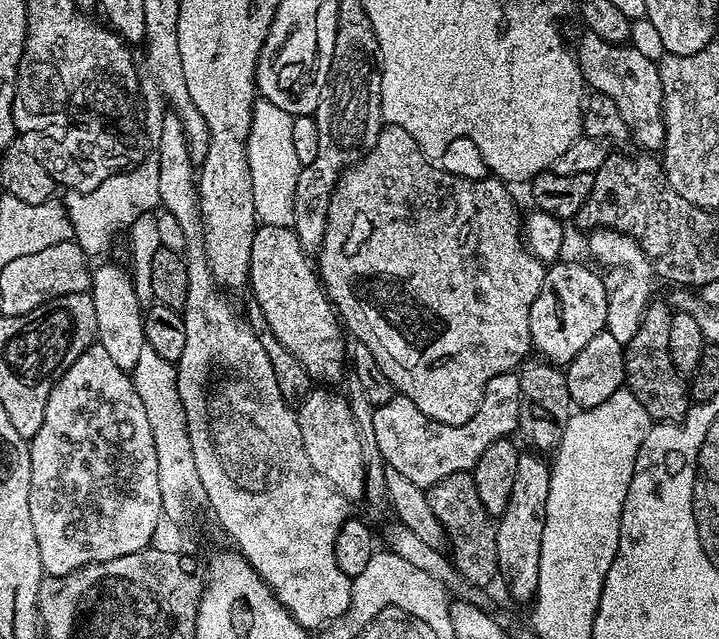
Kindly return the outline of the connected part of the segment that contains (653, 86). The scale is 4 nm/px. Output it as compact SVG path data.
M585 31L584 37L580 40L580 49L575 49L574 55L576 61L580 63L580 73L584 75L585 85L592 92L601 92L606 94L618 106L618 114L622 122L628 127L629 137L634 141L636 139L637 149L643 150L648 154L656 154L664 147L664 95L662 94L662 78L657 61L646 58L641 51L636 50L630 43L611 44L598 34Z

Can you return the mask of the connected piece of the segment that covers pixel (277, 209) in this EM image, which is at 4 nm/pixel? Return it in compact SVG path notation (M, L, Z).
M257 99L252 107L252 125L248 135L250 182L254 186L254 210L260 224L292 227L294 222L294 194L302 165L294 150L293 116L274 106L274 102Z

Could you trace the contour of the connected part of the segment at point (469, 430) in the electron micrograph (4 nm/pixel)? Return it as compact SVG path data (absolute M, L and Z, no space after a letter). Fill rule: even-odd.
M503 372L490 378L490 382L486 382L482 406L478 406L474 418L470 418L470 422L462 422L462 426L446 426L426 418L410 398L399 394L393 394L390 402L375 408L372 421L374 442L385 465L427 490L442 482L442 478L450 478L450 474L471 472L490 442L509 439L519 429L520 377L516 372Z

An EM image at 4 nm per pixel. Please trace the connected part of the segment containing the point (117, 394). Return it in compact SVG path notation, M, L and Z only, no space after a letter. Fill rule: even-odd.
M91 344L85 352L62 374L62 378L50 390L50 398L46 402L46 414L42 418L42 426L38 426L38 434L30 438L30 522L34 522L34 538L38 538L38 558L42 562L45 573L50 576L70 574L75 568L87 564L106 562L110 558L122 558L126 554L141 552L153 543L152 535L156 527L162 524L162 495L158 482L158 459L154 448L154 436L150 430L149 419L142 399L135 392L131 375L120 368L110 358L110 353L101 344Z

